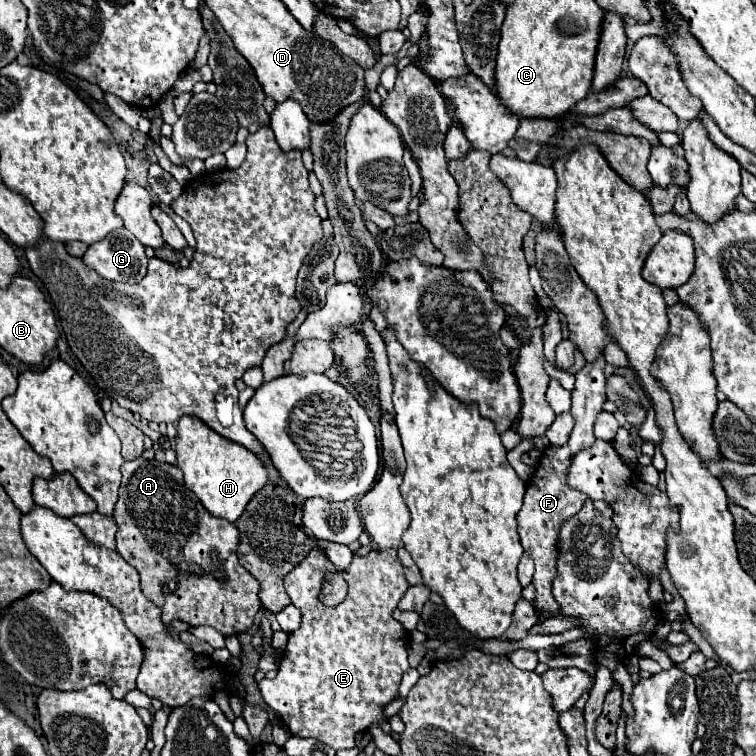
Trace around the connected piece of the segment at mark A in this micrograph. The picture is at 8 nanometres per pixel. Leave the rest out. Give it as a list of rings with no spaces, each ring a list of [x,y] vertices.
[[[143,457],[139,459],[133,459],[129,463],[123,465],[121,469],[123,473],[123,479],[121,479],[121,487],[119,487],[119,501],[117,501],[117,517],[115,517],[115,523],[119,527],[117,531],[117,551],[121,553],[121,557],[133,565],[139,575],[141,575],[141,591],[145,593],[147,599],[151,599],[159,609],[161,609],[161,621],[165,625],[169,625],[173,619],[179,619],[191,627],[199,627],[199,625],[211,625],[215,627],[221,635],[235,635],[237,631],[247,631],[251,625],[253,625],[253,619],[255,619],[255,613],[259,611],[261,607],[261,601],[257,597],[257,591],[259,591],[259,585],[257,581],[253,579],[253,575],[249,571],[243,569],[243,565],[239,565],[239,559],[237,559],[237,545],[239,545],[239,533],[237,533],[237,527],[233,523],[227,523],[225,519],[217,519],[213,517],[203,505],[201,501],[197,499],[197,495],[193,491],[189,491],[183,483],[183,473],[179,471],[179,467],[175,465],[169,465],[165,461],[147,461]]]

